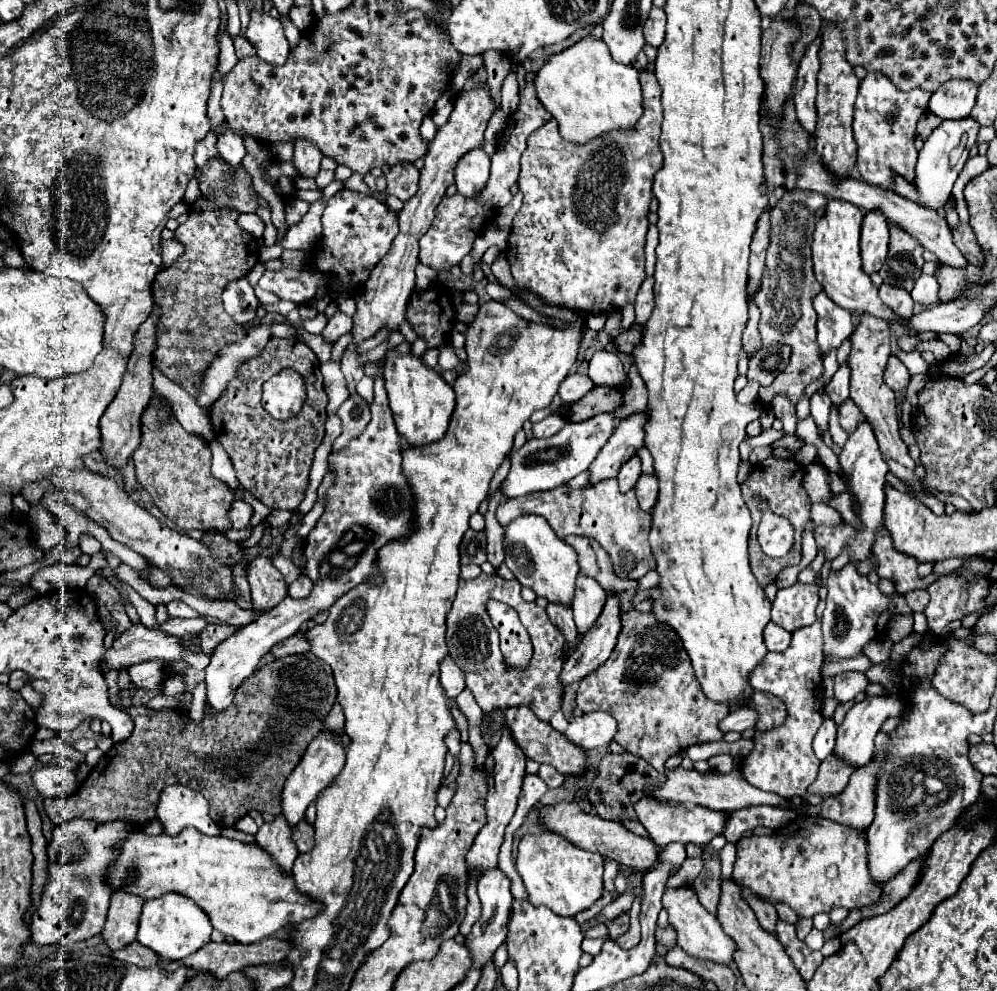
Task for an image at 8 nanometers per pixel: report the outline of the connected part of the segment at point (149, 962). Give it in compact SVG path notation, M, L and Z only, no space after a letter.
M137 941L131 943L131 945L127 945L127 947L123 947L121 951L117 951L115 957L117 957L119 961L133 963L133 965L137 965L137 967L153 967L153 965L157 963L157 959L159 959L151 949L141 947Z

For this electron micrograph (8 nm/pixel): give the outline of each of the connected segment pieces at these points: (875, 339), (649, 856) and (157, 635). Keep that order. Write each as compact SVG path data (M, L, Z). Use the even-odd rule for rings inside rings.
M861 315L859 325L855 327L853 335L849 335L851 353L847 357L847 365L851 369L851 399L859 405L859 409L865 413L869 425L873 427L873 433L877 437L883 459L889 465L889 471L895 477L899 477L903 481L909 481L911 487L915 489L917 497L925 497L929 493L923 489L921 481L913 475L915 461L909 457L907 445L899 437L899 417L897 417L895 393L883 381L883 371L885 371L887 359L891 355L889 337L891 337L891 331L889 331L889 325L887 325L885 319L877 319L877 317L871 317L871 315Z
M555 803L549 807L541 809L541 825L553 833L563 835L565 839L569 839L573 845L585 849L585 851L593 851L593 853L601 853L605 859L613 859L619 865L625 865L633 871L649 871L659 863L659 849L657 845L647 839L647 837L639 837L631 831L627 831L623 825L619 825L617 821L605 821L597 815L589 815L583 813L579 809L577 803Z
M131 625L129 631L125 631L115 643L111 649L107 649L105 653L105 665L109 669L117 669L117 667L129 667L129 665L135 665L135 663L143 663L143 661L151 661L151 659L163 659L163 661L177 661L177 659L185 659L193 671L197 671L197 680L185 680L187 692L191 692L195 686L197 686L204 679L205 668L209 665L209 655L207 653L197 653L193 655L193 651L185 651L185 647L181 647L181 641L173 635L167 635L163 631L153 631L153 629L147 629L145 625Z

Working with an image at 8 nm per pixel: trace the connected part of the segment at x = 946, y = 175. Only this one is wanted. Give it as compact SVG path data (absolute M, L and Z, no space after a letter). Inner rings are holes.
M967 117L967 119L959 119L959 121L943 121L933 133L931 137L925 141L923 149L919 151L919 161L917 161L917 167L915 167L915 187L917 187L917 193L919 193L919 201L921 207L929 207L933 211L939 211L947 199L951 197L951 189L953 189L953 183L959 175L959 171L963 169L965 161L967 161L967 153L969 153L969 147L975 143L977 139L977 133L979 133L979 125ZM963 135L967 137L965 143L963 143ZM959 149L959 155L955 159L951 159L951 153Z

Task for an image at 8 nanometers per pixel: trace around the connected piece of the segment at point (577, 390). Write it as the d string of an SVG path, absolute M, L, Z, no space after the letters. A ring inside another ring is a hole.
M571 373L561 381L559 387L559 397L563 403L573 403L577 399L581 399L583 395L587 395L593 389L593 381L587 379L587 375L579 375L579 373Z

